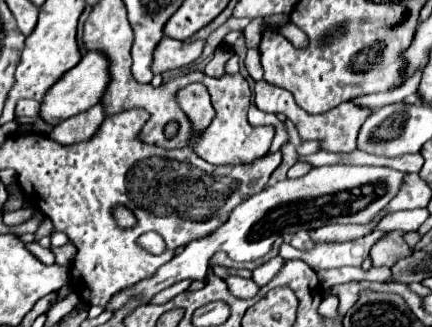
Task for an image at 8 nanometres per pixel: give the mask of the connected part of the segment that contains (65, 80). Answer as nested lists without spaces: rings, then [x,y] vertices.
[[[89,51],[85,57],[75,65],[73,71],[69,71],[65,77],[61,77],[49,91],[47,97],[41,103],[41,113],[39,117],[45,119],[49,125],[59,125],[61,121],[87,111],[89,107],[97,105],[103,99],[103,93],[107,91],[107,85],[111,81],[109,75],[109,59],[105,57],[103,51]]]

